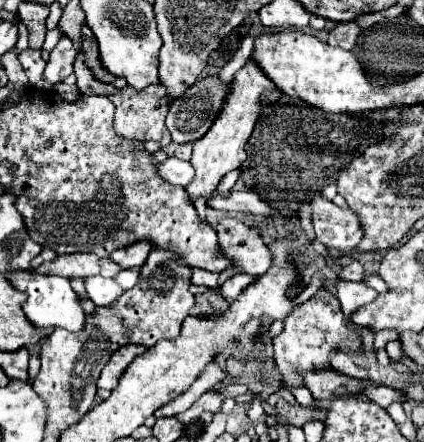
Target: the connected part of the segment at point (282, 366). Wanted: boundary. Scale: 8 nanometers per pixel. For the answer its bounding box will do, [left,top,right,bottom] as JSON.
[273,290,361,386]

